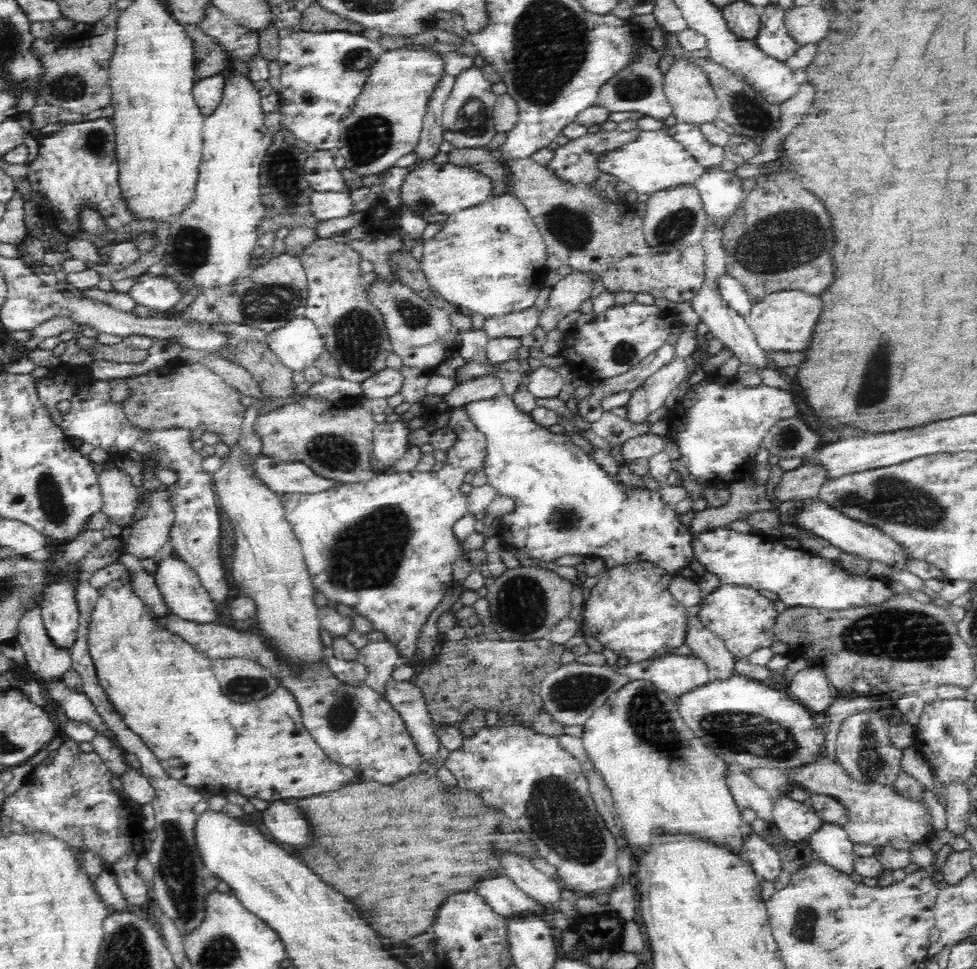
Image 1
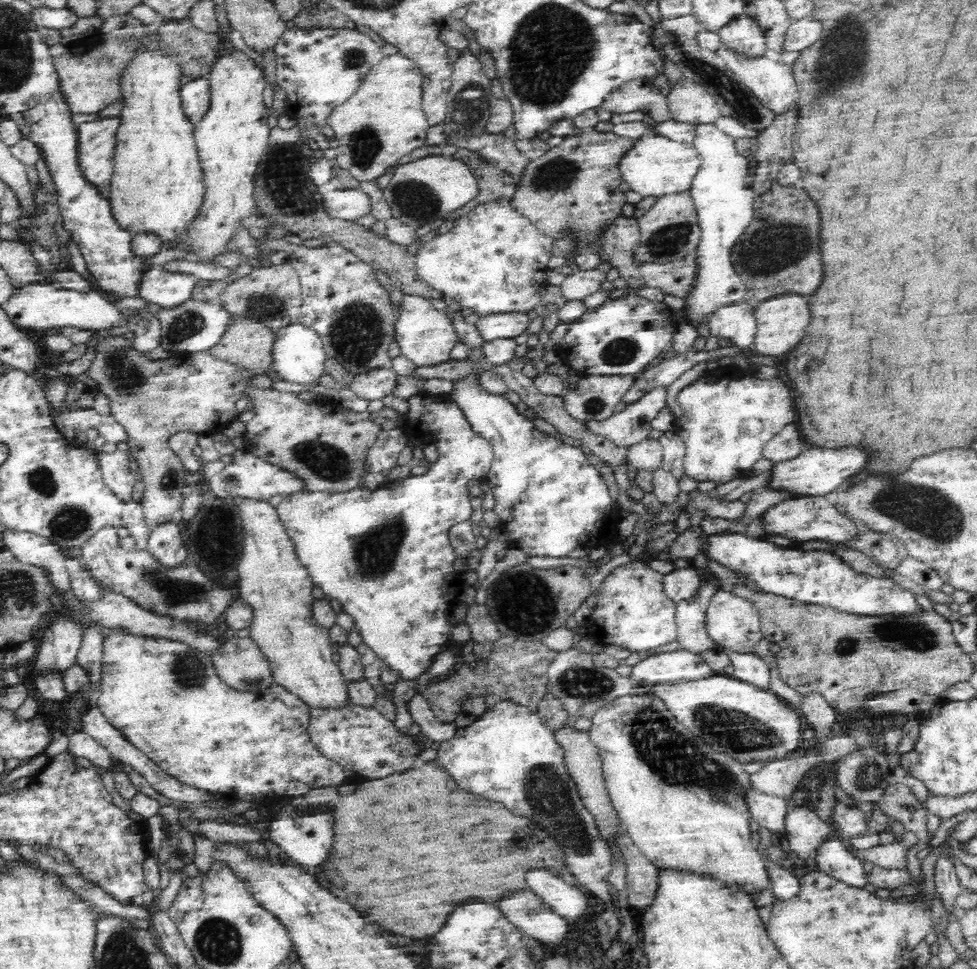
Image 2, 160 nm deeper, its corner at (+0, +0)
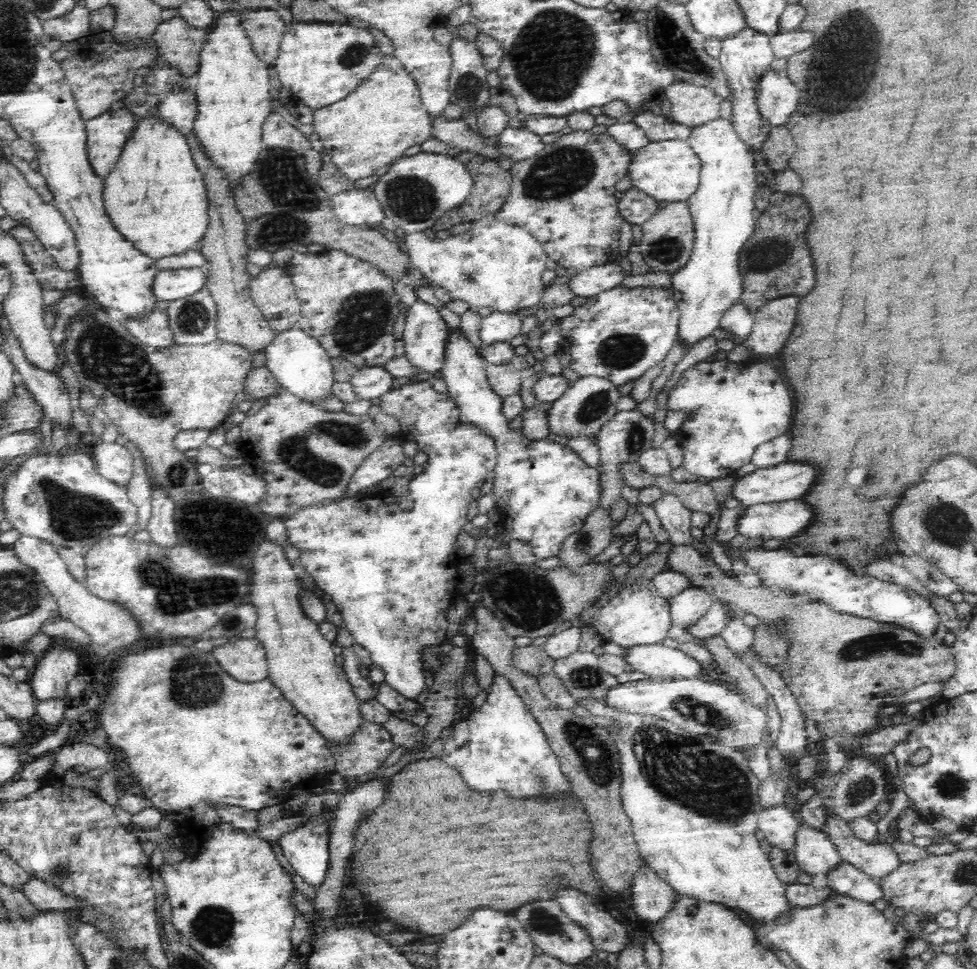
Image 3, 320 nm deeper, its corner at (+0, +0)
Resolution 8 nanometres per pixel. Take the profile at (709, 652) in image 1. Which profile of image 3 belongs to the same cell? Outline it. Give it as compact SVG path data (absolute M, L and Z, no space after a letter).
M690 586L688 590L680 592L669 601L670 619L676 626L687 630L695 626L696 622L708 612L714 598L707 590Z

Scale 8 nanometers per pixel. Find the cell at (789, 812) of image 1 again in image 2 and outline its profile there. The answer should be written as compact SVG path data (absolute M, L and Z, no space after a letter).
M808 804L787 808L785 814L785 837L790 849L811 863L817 855L817 846L831 831L829 824Z

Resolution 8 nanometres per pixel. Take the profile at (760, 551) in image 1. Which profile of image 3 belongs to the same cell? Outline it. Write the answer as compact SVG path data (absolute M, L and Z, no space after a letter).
M729 541L721 542L721 545L724 548L724 554L728 556L728 560L732 560L732 562L744 560L748 568L747 570L756 574L760 578L760 582L768 588L770 586L776 586L776 588L788 590L792 594L806 594L814 602L824 602L824 604L834 606L838 612L846 612L846 614L860 616L860 618L874 618L878 622L894 623L899 627L915 630L916 633L922 636L934 635L936 628L941 623L941 618L935 611L935 608L932 608L926 598L920 595L918 591L862 574L862 572L854 572L844 560L840 560L836 556L826 556L826 554L820 554L820 556L796 556L794 552L782 550L781 547L779 549L766 550L766 548L760 548L758 546L748 548L748 546L742 545L736 548Z

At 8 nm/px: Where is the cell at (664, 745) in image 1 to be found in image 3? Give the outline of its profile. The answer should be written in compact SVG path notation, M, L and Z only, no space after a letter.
M580 698L577 700L578 705L585 706L593 716L600 718L610 718L614 720L614 724L610 728L605 728L611 735L618 754L620 754L620 776L622 776L622 788L620 788L620 800L622 800L622 808L626 816L630 818L633 828L633 837L637 842L640 857L664 880L668 882L676 894L688 894L693 898L704 899L706 901L714 901L722 905L738 908L740 911L746 912L754 921L763 924L772 922L776 916L784 914L790 904L786 901L786 889L777 878L776 872L773 870L772 864L769 862L766 852L762 852L759 841L756 839L756 830L758 822L758 813L760 802L758 795L758 787L760 780L754 775L748 760L744 758L742 752L720 746L714 742L712 738L708 740L708 736L692 736L690 732L678 728L672 722L666 722L659 716L653 714L638 714L628 712L624 709L618 709L612 705L608 705L606 700L596 700L594 698Z

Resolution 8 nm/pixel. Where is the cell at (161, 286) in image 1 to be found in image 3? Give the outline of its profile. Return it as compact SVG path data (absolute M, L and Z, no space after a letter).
M178 268L155 272L151 286L156 300L172 302L198 292L207 282L204 268Z

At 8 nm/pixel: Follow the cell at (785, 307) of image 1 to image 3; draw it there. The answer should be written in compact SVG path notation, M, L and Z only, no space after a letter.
M788 296L772 299L761 306L755 313L754 326L750 336L743 344L748 346L753 357L764 356L764 354L778 354L788 342L794 326L796 326L796 314L798 314L798 296Z

